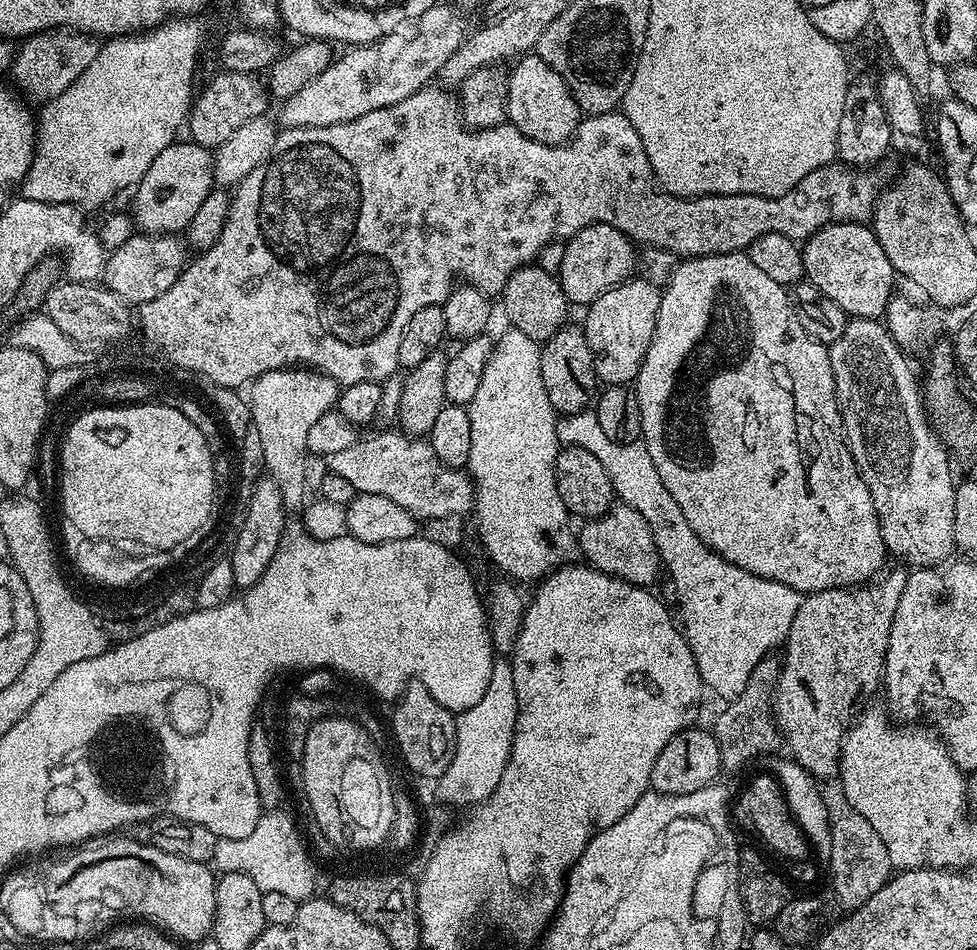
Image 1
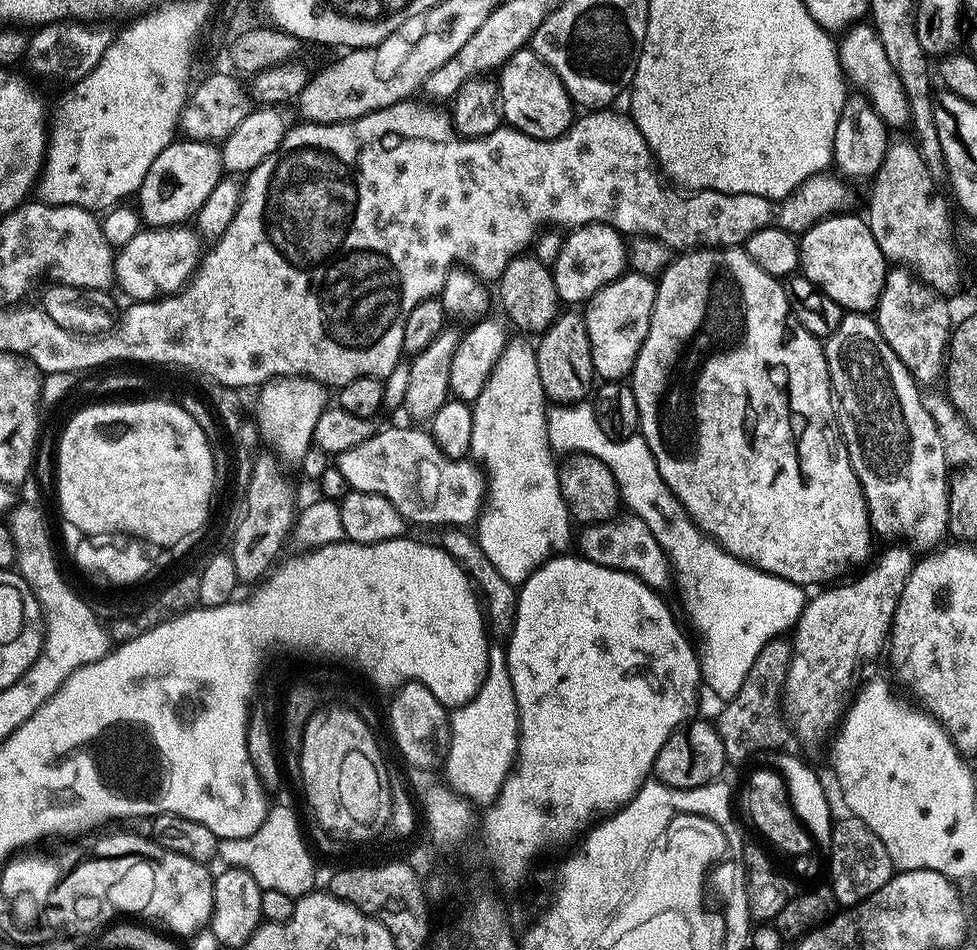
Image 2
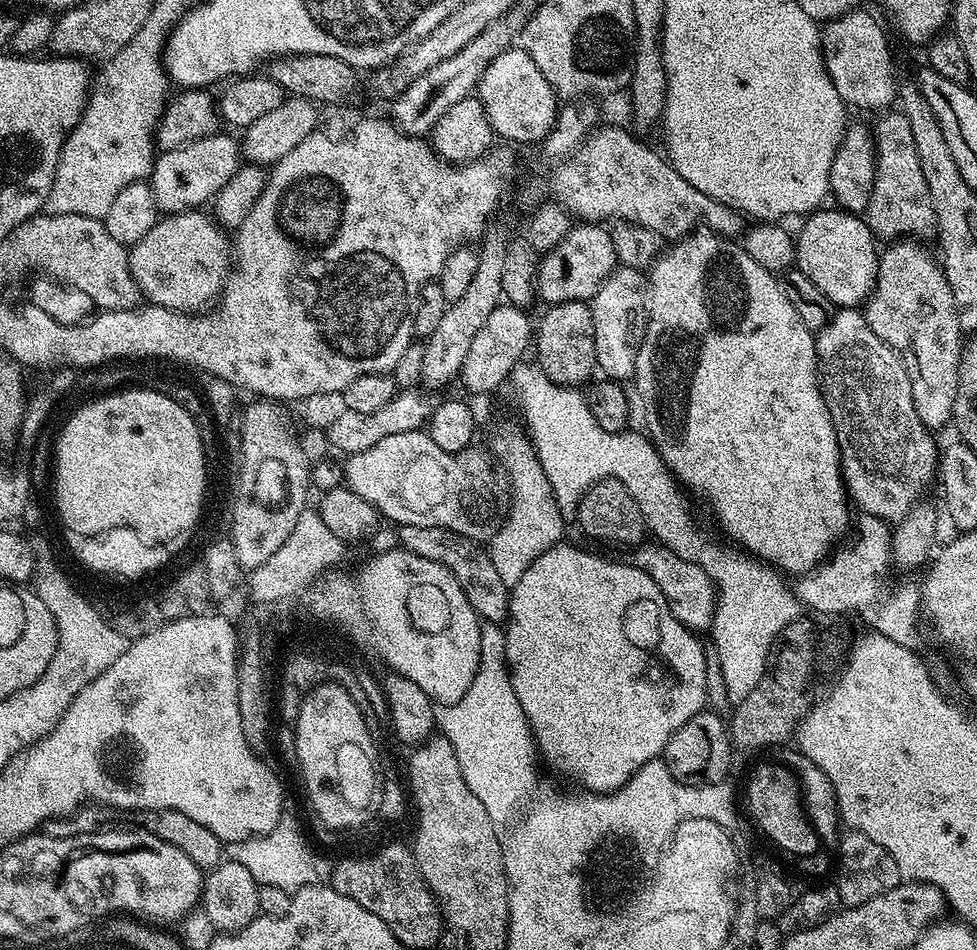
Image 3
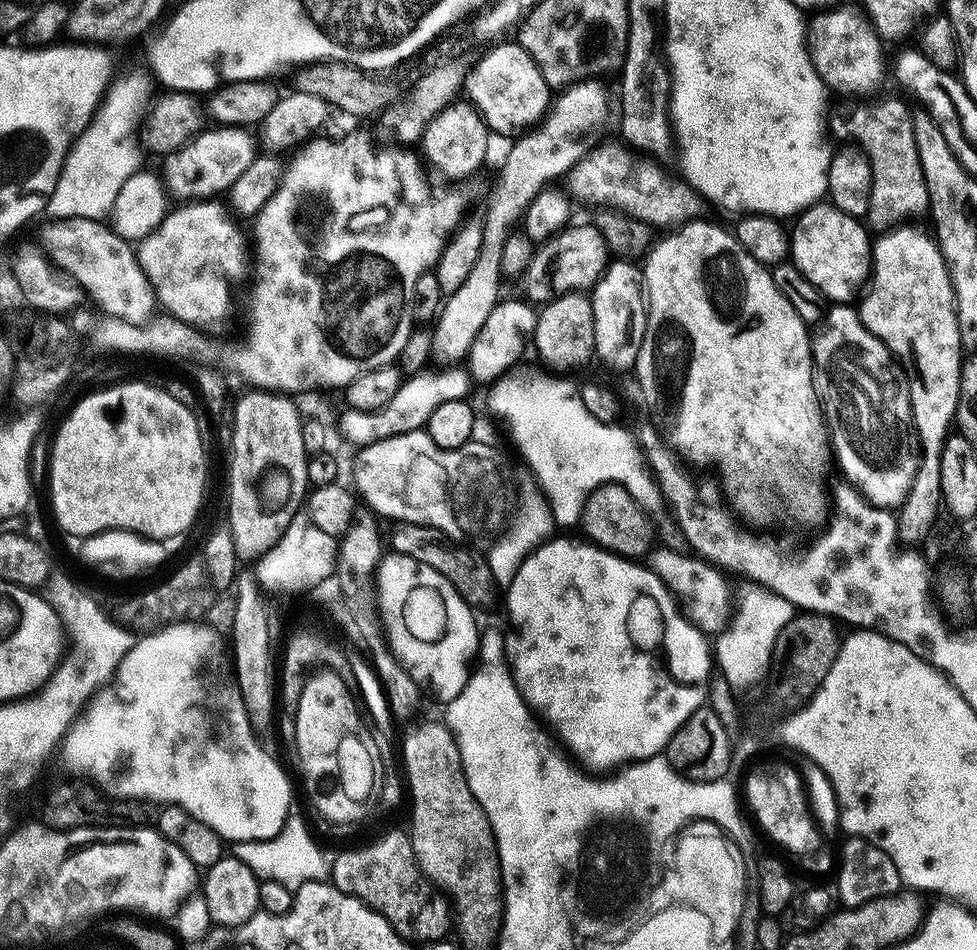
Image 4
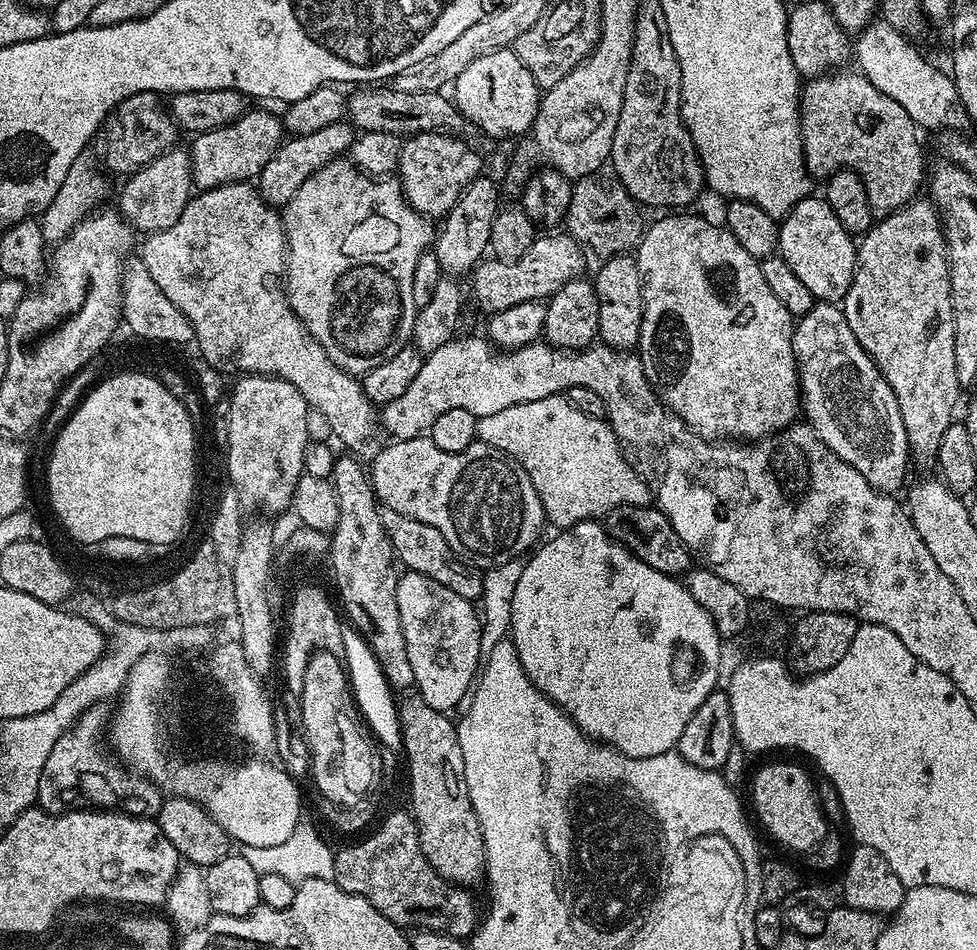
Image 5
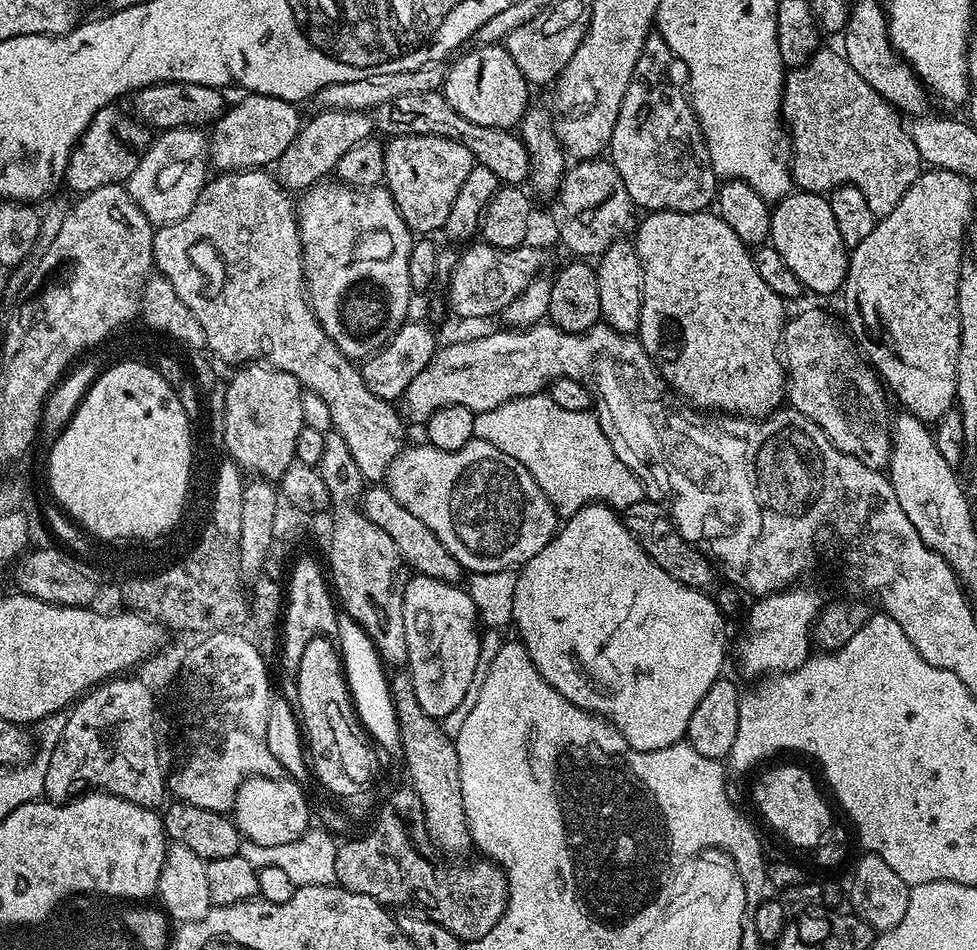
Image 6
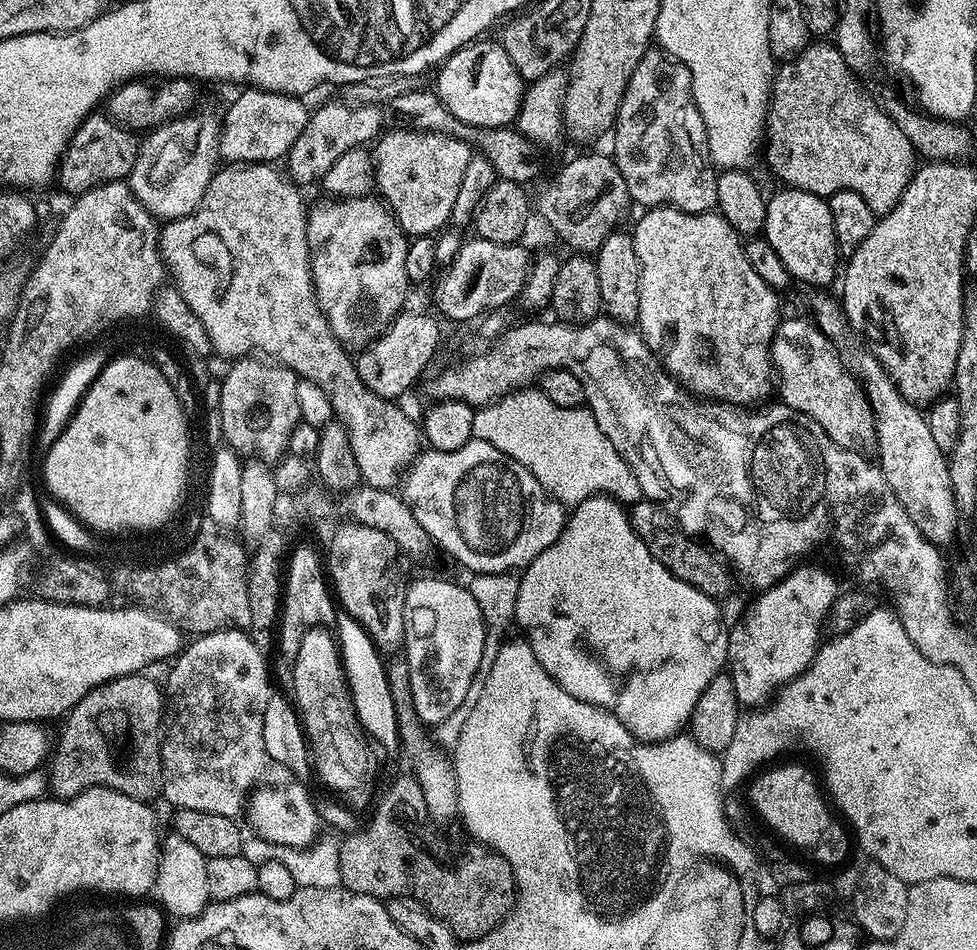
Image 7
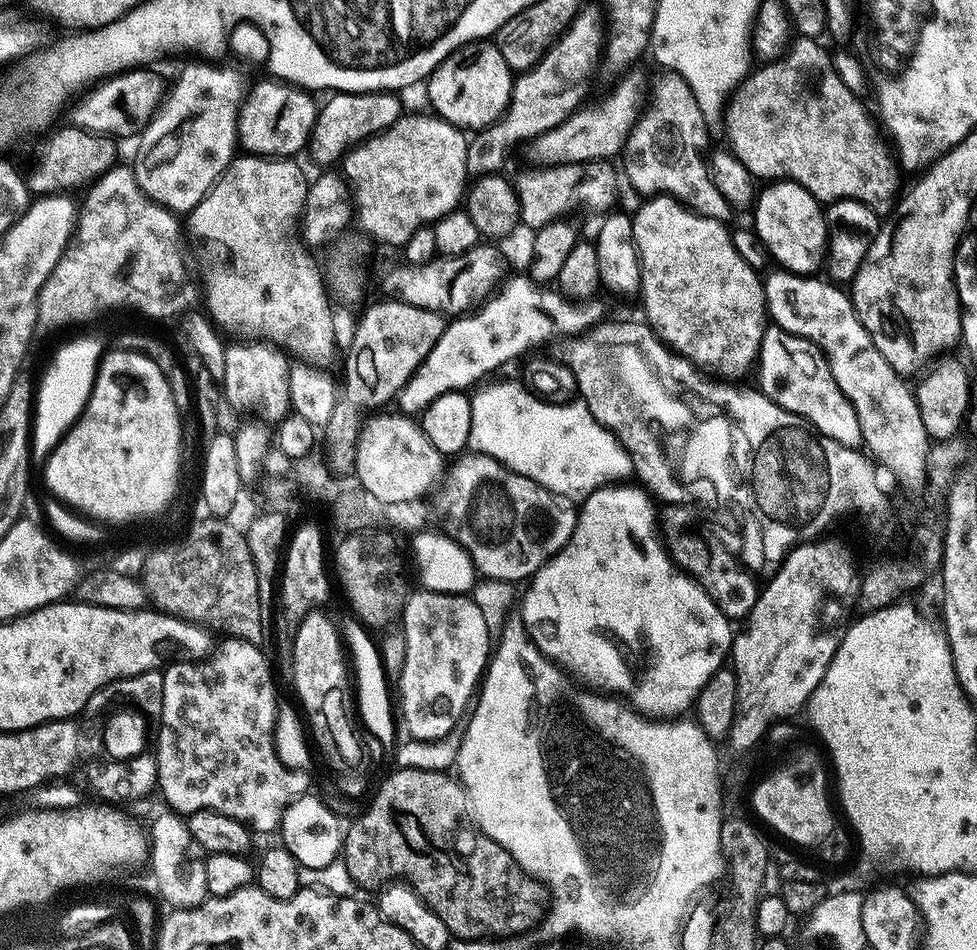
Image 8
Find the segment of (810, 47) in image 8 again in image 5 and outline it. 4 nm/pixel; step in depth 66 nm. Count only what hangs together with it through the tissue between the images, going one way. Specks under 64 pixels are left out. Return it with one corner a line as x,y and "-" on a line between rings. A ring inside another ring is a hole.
832,70
809,79
800,93
800,137
804,143
804,167
813,177
827,178
833,172
856,172
866,186
873,217
892,215
906,204
911,204
920,183
925,183
924,148
920,145
918,125
906,114
894,98
886,98
859,71

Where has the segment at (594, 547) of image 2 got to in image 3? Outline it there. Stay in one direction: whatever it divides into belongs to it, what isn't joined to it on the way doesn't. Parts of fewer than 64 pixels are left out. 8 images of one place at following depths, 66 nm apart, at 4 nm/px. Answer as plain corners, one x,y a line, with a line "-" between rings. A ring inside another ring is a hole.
641,542
631,549
630,563
633,568
642,570
654,578
654,586
662,590
674,618
682,622
684,627
693,633
707,633
712,627
712,619
716,613
716,586
712,579
700,566
687,560
678,558
674,550
670,550
665,544
659,542

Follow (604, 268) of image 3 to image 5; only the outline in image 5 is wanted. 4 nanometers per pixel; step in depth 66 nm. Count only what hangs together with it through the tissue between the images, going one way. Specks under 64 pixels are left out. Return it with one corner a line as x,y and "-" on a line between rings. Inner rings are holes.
561,234
561,236
537,235
526,254
517,260
497,260
495,258
481,259
480,263
472,269
472,296
476,299
478,307
484,314
510,310
518,302
538,300
547,301
566,282
577,279
584,268
585,249
574,237

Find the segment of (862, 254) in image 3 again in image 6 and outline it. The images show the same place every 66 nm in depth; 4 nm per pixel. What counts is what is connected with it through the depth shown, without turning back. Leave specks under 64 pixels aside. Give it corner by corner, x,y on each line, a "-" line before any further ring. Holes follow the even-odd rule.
793,190
772,208
772,247
782,254
782,259
794,274
798,274
801,285
820,296
839,293
848,273
850,250
838,234
838,222
834,222
834,210
830,210
828,196
819,192

